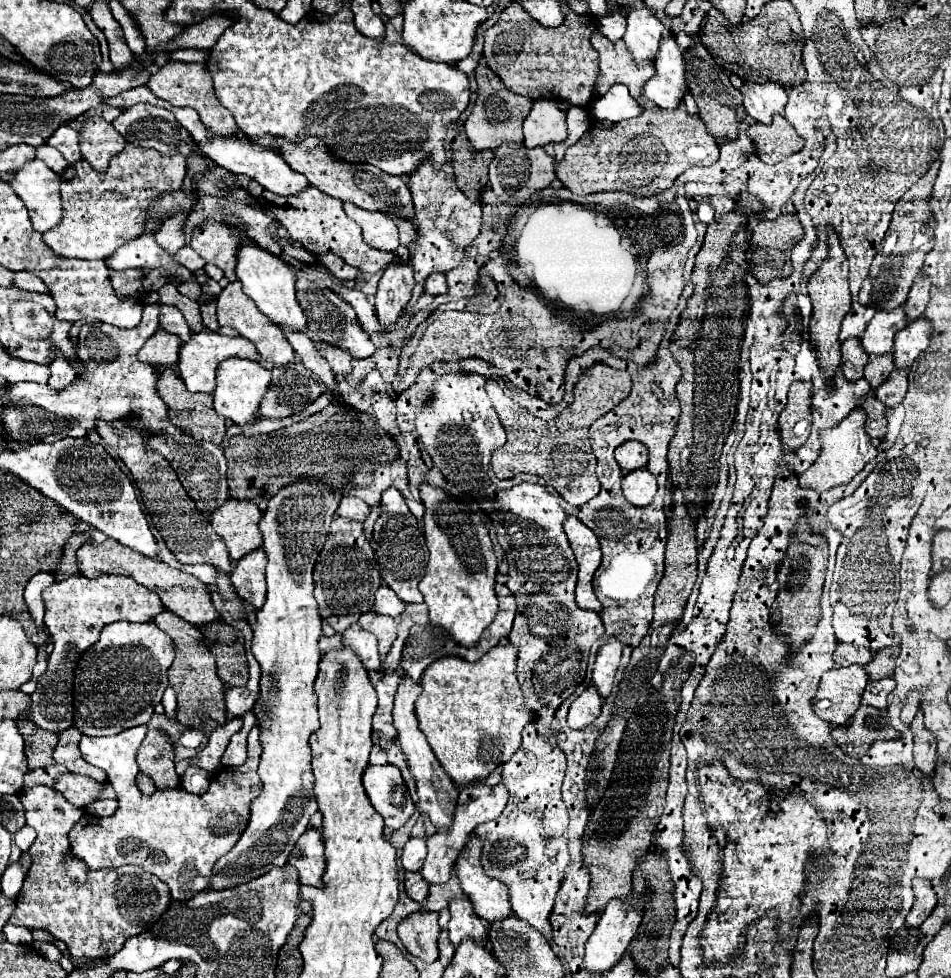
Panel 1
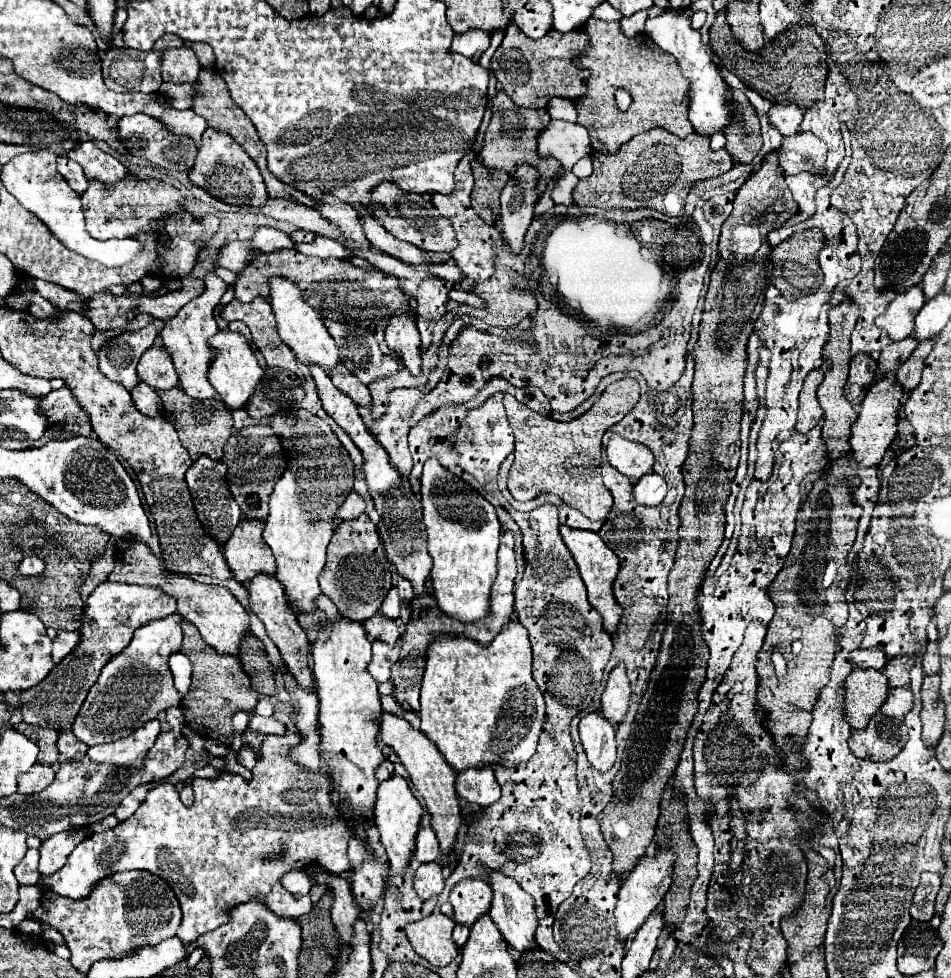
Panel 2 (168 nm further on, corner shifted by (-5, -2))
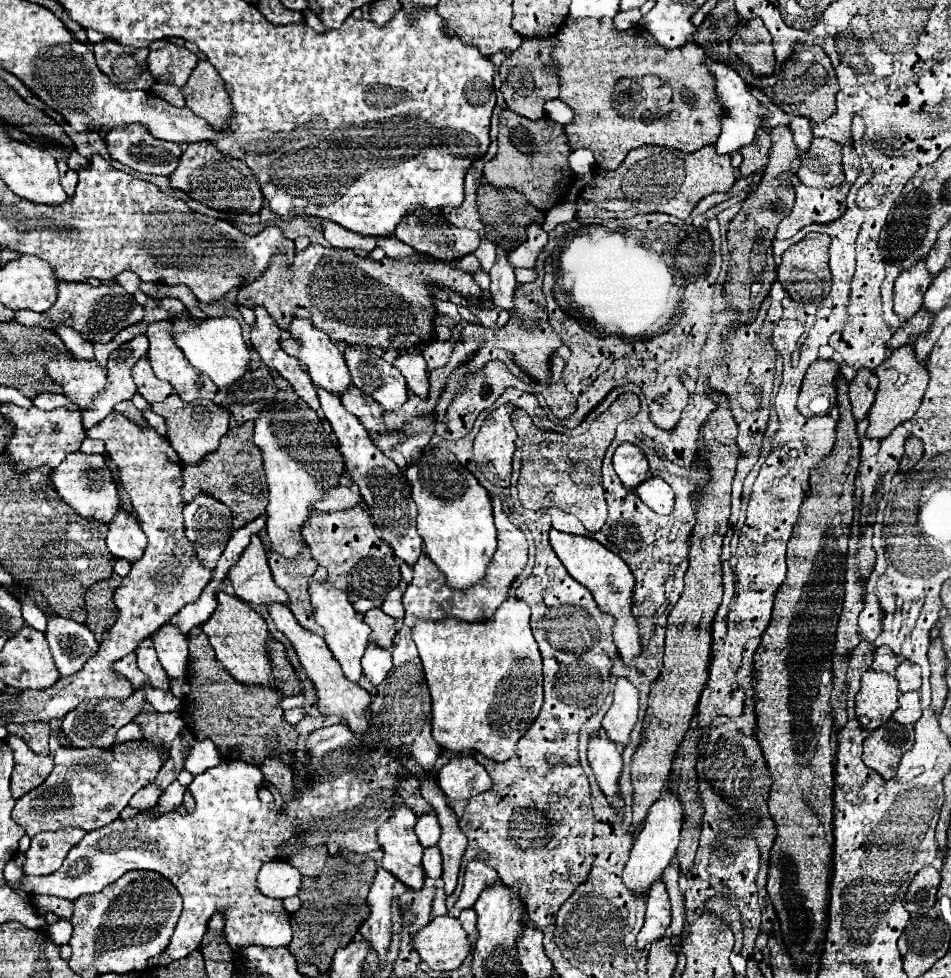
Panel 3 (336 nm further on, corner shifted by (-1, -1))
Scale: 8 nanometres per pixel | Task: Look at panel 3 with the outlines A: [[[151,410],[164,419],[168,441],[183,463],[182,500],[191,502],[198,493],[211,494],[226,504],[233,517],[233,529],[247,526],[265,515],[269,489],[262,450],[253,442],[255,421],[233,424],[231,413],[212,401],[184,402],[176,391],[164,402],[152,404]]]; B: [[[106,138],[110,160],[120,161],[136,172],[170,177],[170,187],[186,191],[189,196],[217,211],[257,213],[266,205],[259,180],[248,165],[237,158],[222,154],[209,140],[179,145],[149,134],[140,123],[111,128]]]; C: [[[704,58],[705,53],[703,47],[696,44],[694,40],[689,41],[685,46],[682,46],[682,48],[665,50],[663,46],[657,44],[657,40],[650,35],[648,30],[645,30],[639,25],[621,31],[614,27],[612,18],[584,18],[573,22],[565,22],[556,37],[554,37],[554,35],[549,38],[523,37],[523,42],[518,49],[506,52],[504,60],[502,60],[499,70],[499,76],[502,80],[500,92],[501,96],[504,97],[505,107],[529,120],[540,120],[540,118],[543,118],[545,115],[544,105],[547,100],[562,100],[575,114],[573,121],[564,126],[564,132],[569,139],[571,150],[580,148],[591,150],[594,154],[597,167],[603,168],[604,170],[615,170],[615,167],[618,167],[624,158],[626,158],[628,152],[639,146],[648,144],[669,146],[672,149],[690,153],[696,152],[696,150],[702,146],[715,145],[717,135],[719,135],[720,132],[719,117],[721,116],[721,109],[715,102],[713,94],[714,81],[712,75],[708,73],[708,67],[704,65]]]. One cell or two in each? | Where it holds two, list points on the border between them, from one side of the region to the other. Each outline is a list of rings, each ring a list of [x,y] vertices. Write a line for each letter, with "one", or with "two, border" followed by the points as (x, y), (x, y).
A: two, border (232, 423), (221, 436), (218, 446), (213, 451), (194, 464), (183, 465)
B: two, border (182, 146), (178, 165), (170, 176)
C: two, border (556, 37), (555, 47), (551, 56), (558, 74), (558, 98)

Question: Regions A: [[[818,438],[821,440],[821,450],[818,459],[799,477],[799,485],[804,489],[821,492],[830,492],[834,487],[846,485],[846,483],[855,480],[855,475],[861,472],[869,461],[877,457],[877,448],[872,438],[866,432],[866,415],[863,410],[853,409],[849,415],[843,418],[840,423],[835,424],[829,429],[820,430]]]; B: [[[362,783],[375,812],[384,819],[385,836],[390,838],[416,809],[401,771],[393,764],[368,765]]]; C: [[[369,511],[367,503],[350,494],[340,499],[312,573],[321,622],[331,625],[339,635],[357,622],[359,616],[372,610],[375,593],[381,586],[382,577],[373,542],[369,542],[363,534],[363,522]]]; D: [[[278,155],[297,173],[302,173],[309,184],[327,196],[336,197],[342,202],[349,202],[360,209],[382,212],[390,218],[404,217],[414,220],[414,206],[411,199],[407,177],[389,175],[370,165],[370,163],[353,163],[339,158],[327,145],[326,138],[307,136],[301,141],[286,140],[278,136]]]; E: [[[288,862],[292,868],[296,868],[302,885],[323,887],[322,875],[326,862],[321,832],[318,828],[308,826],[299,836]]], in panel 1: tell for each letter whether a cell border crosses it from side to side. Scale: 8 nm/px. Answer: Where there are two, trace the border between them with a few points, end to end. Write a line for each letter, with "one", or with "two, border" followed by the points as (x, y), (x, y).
A: one
B: one
C: two, border (336, 516), (349, 518), (362, 522)
D: one
E: one

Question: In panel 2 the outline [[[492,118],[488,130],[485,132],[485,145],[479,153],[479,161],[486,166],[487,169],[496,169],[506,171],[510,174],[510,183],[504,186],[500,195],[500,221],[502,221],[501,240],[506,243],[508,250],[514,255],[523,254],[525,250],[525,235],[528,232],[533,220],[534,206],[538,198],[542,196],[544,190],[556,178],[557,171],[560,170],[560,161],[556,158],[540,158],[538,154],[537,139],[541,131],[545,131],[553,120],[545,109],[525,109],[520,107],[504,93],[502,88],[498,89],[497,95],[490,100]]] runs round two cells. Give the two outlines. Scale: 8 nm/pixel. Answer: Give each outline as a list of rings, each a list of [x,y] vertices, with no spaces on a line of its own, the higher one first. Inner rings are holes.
[[[502,88],[498,89],[497,95],[490,100],[492,118],[488,130],[485,132],[485,145],[479,153],[479,161],[487,169],[506,171],[511,178],[517,178],[517,167],[530,165],[535,167],[539,173],[536,192],[538,197],[542,196],[544,190],[556,178],[557,171],[560,170],[560,161],[556,158],[540,158],[538,154],[537,139],[541,131],[545,131],[553,120],[545,109],[525,109],[520,107],[504,93]]]
[[[517,167],[517,178],[511,178],[500,195],[501,240],[514,255],[523,254],[525,235],[533,220],[534,206],[538,201],[536,184],[539,173],[535,167]]]

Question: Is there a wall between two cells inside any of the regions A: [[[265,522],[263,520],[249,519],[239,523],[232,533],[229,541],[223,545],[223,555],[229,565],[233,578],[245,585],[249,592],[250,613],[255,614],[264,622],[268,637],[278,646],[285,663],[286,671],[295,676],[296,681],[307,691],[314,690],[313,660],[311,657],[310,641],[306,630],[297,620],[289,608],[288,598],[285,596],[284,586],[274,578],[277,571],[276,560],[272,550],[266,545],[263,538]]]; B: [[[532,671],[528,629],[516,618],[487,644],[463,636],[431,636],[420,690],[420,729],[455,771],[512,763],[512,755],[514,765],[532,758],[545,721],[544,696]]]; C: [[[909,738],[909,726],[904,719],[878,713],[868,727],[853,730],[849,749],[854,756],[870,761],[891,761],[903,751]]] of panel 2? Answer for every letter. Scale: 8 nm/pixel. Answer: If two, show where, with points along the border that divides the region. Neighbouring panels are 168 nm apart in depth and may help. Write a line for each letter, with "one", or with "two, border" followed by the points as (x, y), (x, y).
A: two, border (273, 577), (268, 574), (259, 573), (244, 584)
B: one
C: one

